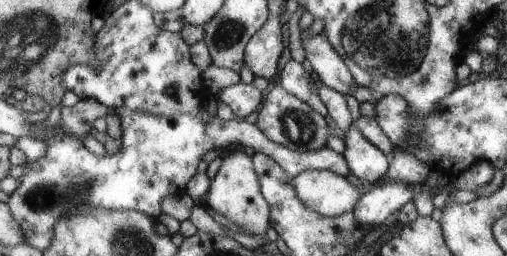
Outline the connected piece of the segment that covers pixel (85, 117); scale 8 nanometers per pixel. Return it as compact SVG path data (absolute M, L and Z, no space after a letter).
M80 100L74 106L63 106L61 120L63 128L77 138L90 134L94 121L98 117L106 117L109 107L96 100Z

